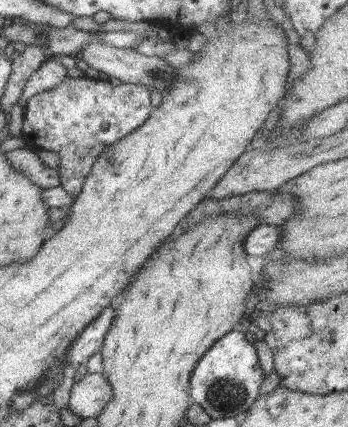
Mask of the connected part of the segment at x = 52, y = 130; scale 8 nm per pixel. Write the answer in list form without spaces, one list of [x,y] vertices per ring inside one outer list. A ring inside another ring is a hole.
[[[68,75],[54,89],[28,99],[24,105],[21,135],[32,148],[58,153],[60,186],[75,199],[80,195],[86,176],[92,171],[92,166],[100,154],[144,125],[153,108],[147,85],[112,85],[106,80],[86,76],[74,78],[73,75]]]

